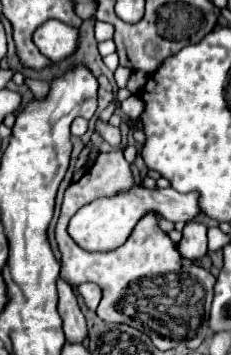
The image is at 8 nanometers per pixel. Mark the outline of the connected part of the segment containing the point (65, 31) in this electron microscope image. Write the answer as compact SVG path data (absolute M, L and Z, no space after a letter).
M56 19L44 21L32 35L34 45L42 55L50 61L60 61L76 51L78 45L78 29L60 23Z

